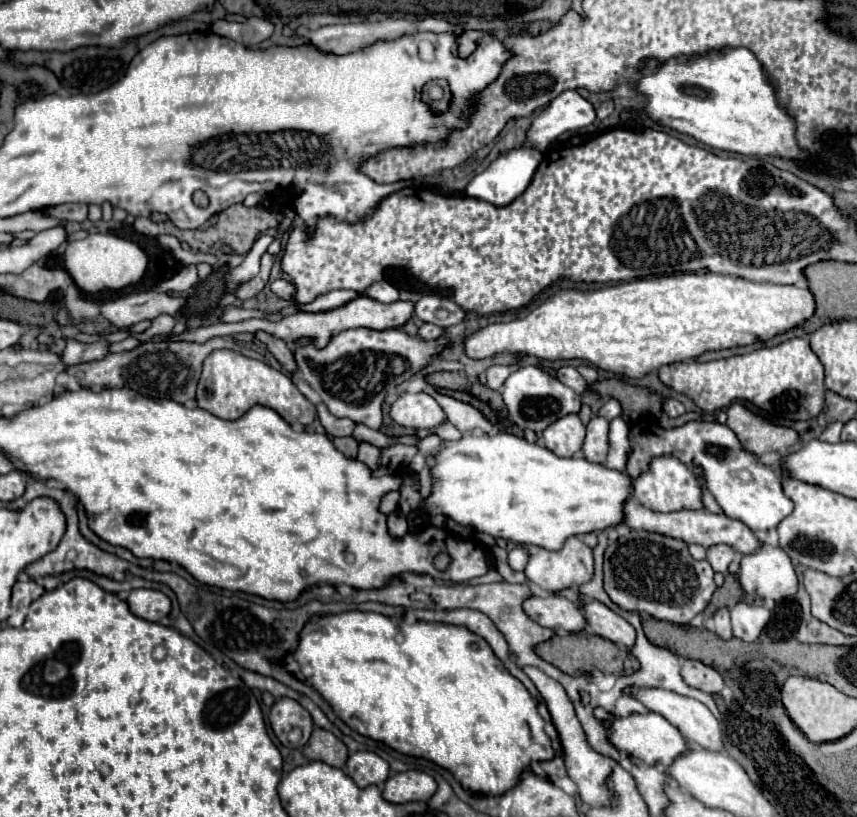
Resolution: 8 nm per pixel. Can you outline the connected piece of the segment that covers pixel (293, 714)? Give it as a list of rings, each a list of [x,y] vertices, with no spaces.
[[[280,699],[280,701],[276,701],[272,705],[272,709],[270,709],[270,725],[272,725],[274,735],[286,747],[290,747],[290,743],[286,739],[286,729],[288,727],[300,727],[302,729],[300,745],[304,745],[308,741],[308,737],[312,733],[312,727],[314,727],[310,713],[300,703],[296,703],[294,699]]]

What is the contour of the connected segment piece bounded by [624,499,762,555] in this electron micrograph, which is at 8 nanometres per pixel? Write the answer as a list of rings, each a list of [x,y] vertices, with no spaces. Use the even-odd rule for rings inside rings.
[[[630,499],[626,503],[626,511],[624,511],[626,519],[624,523],[632,529],[644,529],[644,531],[652,531],[652,533],[660,533],[660,535],[670,535],[672,539],[682,539],[684,543],[696,543],[702,547],[712,547],[712,545],[728,545],[734,547],[734,551],[738,551],[740,555],[748,555],[750,551],[756,551],[758,547],[762,547],[762,539],[756,537],[756,533],[746,527],[742,521],[738,519],[730,519],[726,515],[714,515],[708,513],[706,509],[700,511],[676,511],[676,513],[656,513],[650,511],[642,505],[638,505],[634,499]]]

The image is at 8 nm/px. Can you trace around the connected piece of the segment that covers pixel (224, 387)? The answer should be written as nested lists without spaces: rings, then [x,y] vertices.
[[[230,349],[214,351],[204,359],[202,377],[198,381],[196,403],[200,409],[228,421],[240,419],[254,405],[264,405],[274,409],[290,425],[310,425],[316,417],[314,405],[296,389],[296,385],[286,373],[276,371],[262,361],[248,359]]]

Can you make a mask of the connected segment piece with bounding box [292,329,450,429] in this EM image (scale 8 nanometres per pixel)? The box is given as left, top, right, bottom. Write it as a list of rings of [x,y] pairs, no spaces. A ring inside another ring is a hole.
[[[350,329],[334,337],[326,349],[318,351],[308,341],[292,345],[298,371],[302,377],[320,393],[322,401],[334,417],[348,417],[354,423],[362,423],[370,429],[382,427],[382,403],[384,397],[400,383],[426,369],[434,359],[450,347],[448,337],[424,341],[410,337],[400,329],[372,331],[372,329]]]

